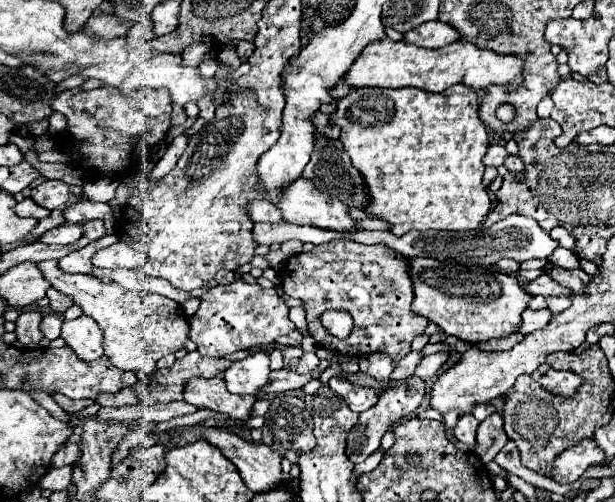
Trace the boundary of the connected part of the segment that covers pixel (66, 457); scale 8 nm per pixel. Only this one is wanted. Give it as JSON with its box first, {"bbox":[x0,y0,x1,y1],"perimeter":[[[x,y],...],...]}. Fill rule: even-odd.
{"bbox":[53,416,81,466],"perimeter":[[[71,416],[71,424],[73,424],[73,434],[69,436],[69,440],[65,442],[65,446],[53,456],[53,466],[65,466],[65,464],[73,464],[77,462],[77,458],[81,456],[79,452],[79,436],[81,436],[81,420]]]}

